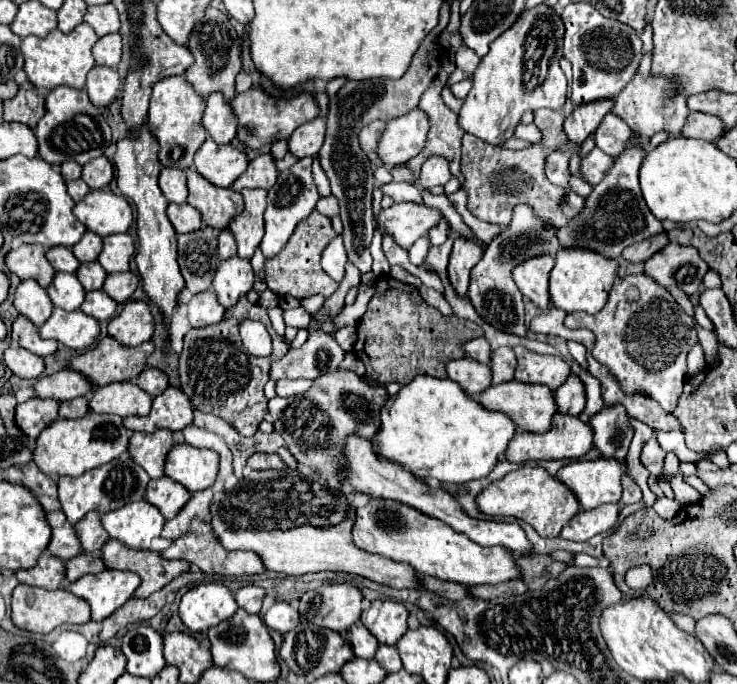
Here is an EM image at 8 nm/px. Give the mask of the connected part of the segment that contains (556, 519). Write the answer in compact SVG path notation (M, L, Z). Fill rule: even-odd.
M520 467L508 473L506 477L490 483L490 487L478 495L476 503L486 515L506 515L526 521L540 537L558 537L562 527L580 511L574 491L568 491L568 487L560 479L548 475L544 467Z

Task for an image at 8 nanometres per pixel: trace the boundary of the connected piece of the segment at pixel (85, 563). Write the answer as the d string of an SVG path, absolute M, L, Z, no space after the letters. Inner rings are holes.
M78 555L78 559L70 559L66 563L66 579L68 581L78 581L80 577L88 575L88 573L98 573L102 571L106 565L102 563L100 557L92 557L92 555Z

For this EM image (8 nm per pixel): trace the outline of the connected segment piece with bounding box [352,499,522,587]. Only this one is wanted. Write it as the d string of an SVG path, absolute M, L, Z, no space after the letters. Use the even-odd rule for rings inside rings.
M372 499L368 505L360 507L356 513L352 539L356 547L368 553L410 563L420 575L462 583L466 587L482 583L498 585L522 577L520 567L504 547L482 547L470 541L466 535L456 533L452 527L446 527L446 523L440 519L422 515L422 511L404 507L404 503L394 503L392 499Z

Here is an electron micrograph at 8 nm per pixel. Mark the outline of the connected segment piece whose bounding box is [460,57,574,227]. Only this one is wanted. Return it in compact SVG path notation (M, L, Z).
M566 59L560 60L560 67L568 80L567 99L562 109L538 109L534 113L534 125L542 131L542 139L530 147L524 147L520 151L508 151L500 147L490 147L488 143L482 143L482 139L474 139L474 135L464 135L462 137L462 165L460 171L462 175L476 175L468 177L464 181L464 191L468 193L468 211L476 215L482 221L496 223L496 225L508 225L512 219L512 209L518 203L526 203L536 209L536 213L550 225L554 227L564 227L568 223L566 215L562 215L560 203L564 201L564 191L556 185L552 185L546 179L544 165L546 157L556 151L562 143L568 143L566 133L562 131L564 119L572 111L571 103L571 83L572 83L572 66Z

